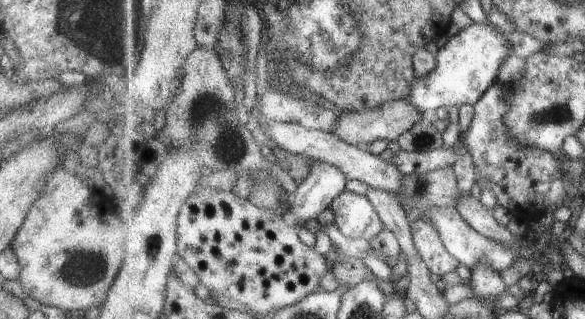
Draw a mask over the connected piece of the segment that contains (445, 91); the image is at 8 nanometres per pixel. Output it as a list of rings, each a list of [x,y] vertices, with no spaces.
[[[475,22],[451,37],[439,50],[439,65],[425,79],[416,78],[415,87],[408,99],[411,99],[421,113],[433,114],[436,109],[458,107],[475,107],[478,101],[499,82],[499,67],[511,56],[511,45],[500,27],[493,23]]]

